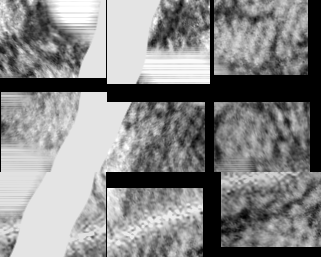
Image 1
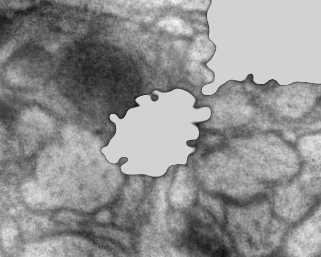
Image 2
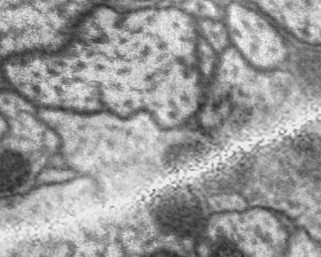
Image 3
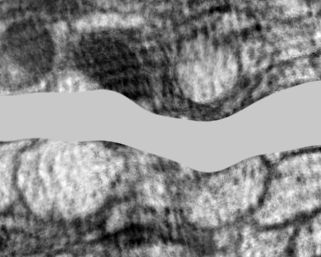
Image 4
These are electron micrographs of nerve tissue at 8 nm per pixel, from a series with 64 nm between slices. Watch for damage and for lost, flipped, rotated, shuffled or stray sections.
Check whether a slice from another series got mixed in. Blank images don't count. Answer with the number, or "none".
3

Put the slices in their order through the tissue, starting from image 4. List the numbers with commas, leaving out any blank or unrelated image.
4, 1, 2

